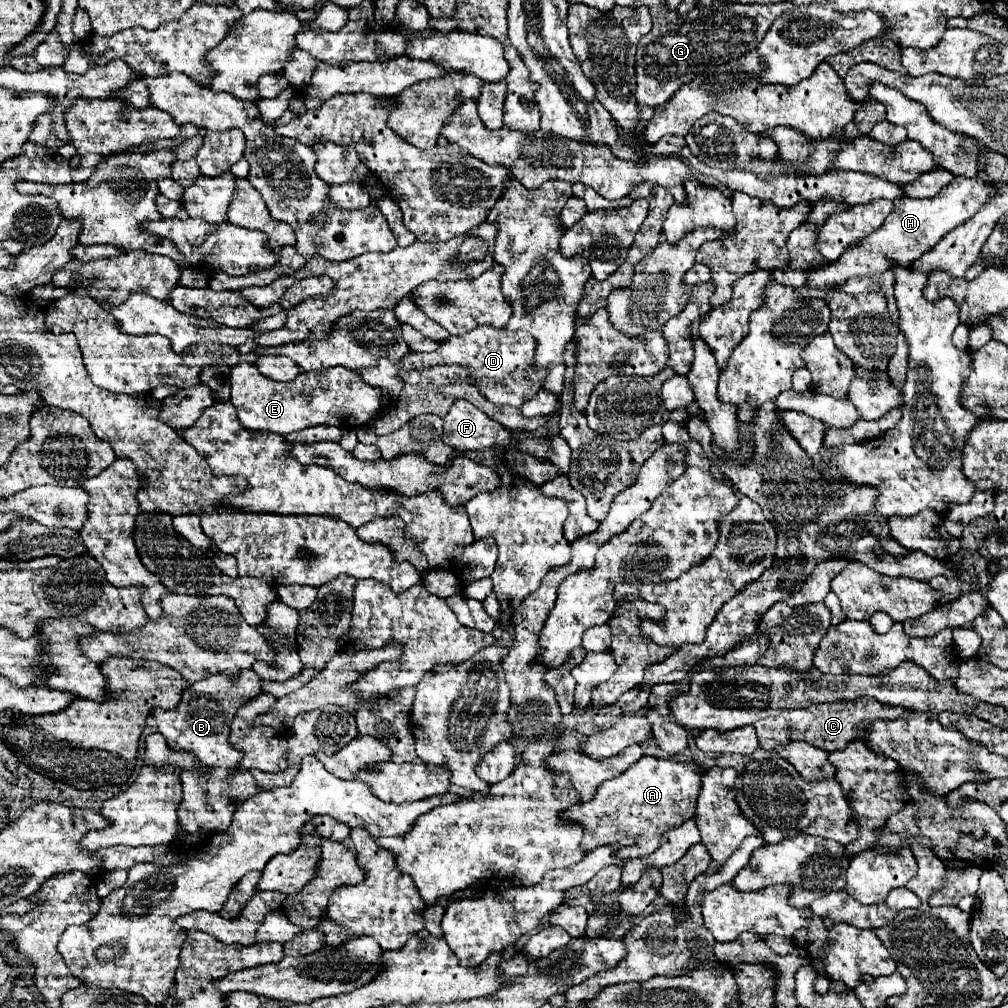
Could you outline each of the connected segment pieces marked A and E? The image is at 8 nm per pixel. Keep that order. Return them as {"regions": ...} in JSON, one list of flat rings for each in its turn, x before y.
{"regions":[[[644,756,620,776,606,780,596,790,592,800,580,802,568,808,566,812,562,812,562,818,582,826,584,838,580,848,584,852,604,844,616,844,624,838,634,838,636,842,628,848,620,848,616,856,624,856,624,860,648,856,658,848,666,832,694,818,702,770,704,768,694,762,688,764,688,762,674,762,674,760]],[[242,362,230,370,228,380,230,380,230,402,238,412,240,424,248,430,288,434,320,424,354,430,364,422,368,422,380,408,380,390,366,384,354,370,348,368,302,372,292,382,274,382,262,376,254,364]]]}

